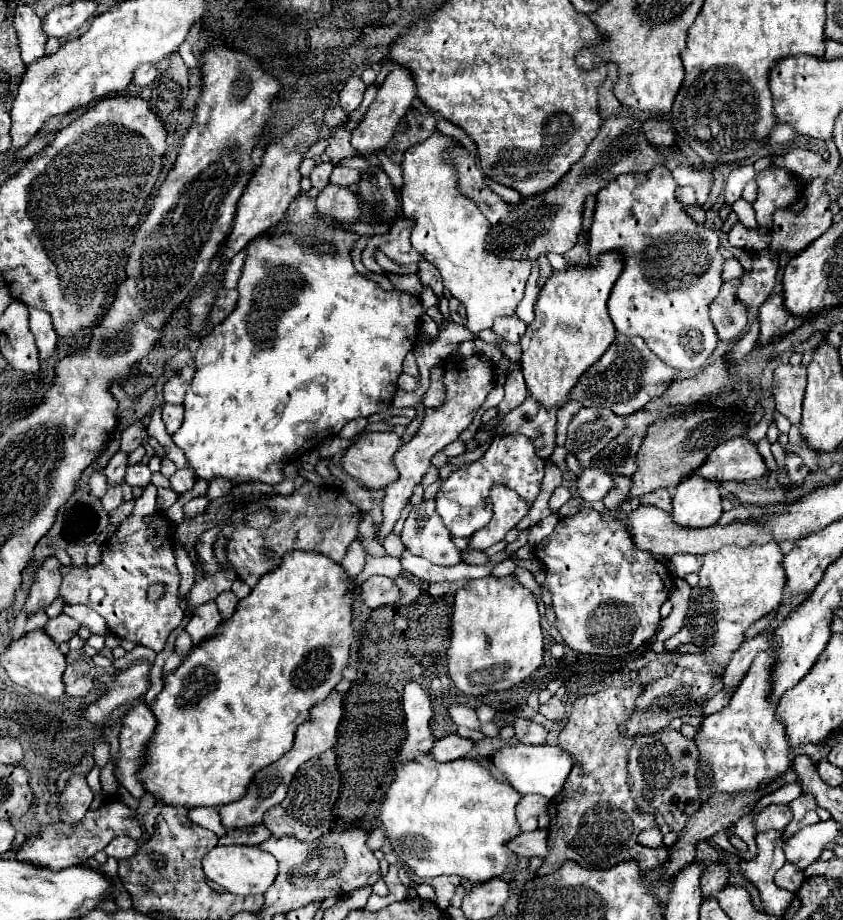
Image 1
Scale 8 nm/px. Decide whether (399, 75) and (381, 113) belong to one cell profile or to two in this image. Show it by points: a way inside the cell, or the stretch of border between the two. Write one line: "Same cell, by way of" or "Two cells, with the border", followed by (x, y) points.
Same cell, by way of (384, 109)

